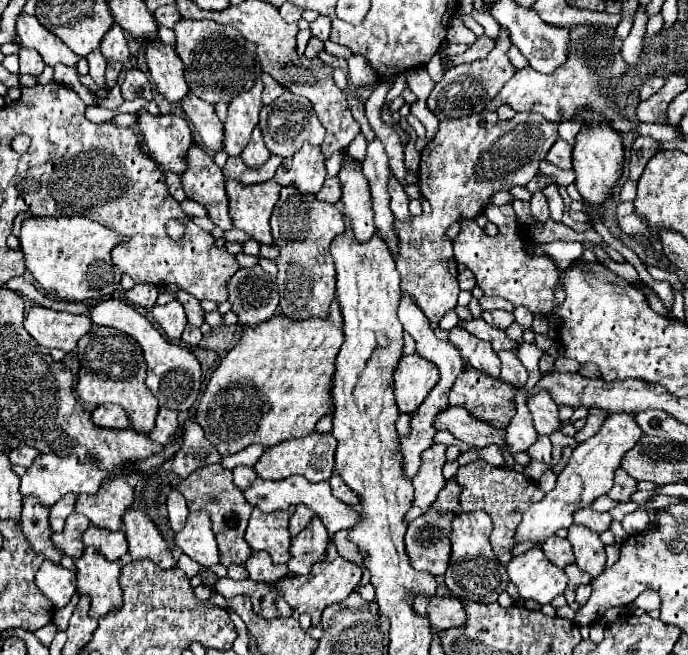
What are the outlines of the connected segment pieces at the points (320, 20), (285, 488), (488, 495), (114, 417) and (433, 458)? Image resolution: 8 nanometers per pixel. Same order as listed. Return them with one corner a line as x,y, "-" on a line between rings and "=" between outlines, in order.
318,16
318,18
310,24
310,30
312,30
312,36
320,38
322,42
326,42
328,36
330,36
330,18
=
290,476
286,480
262,480
258,478
248,490
244,490
246,500
260,508
262,512
274,512
274,510
286,510
290,504
306,504
308,508
312,508
324,522
324,526
328,528
328,532
340,532
340,530
350,530
356,522
358,522
358,512
354,512
348,504
342,504
342,500
334,498
330,492
330,484
328,482
318,482
312,484
308,480
304,480
302,476
=
476,460
464,468
458,468
458,484
462,484
462,496
458,496
460,500
460,510
462,512
474,512
474,510
484,510
492,524
494,524
494,532
490,536
490,544
498,556
498,560
502,562
502,566
506,566
512,556
510,550
514,546
514,532
522,520
524,510
532,504
544,498
544,492
538,488
536,482
526,480
520,472
516,470
508,470
502,466
490,466
486,460
=
116,404
98,406
98,408
92,412
92,422
94,422
98,428
114,428
114,430
130,428
130,422
128,422
126,412
124,412
120,406
116,406
=
434,444
426,452
422,452
422,466
420,466
418,474
414,476
416,494
414,494
412,506
426,510
438,498
442,484
446,484
446,480
442,476
442,466
446,462
444,450
446,450
446,446

